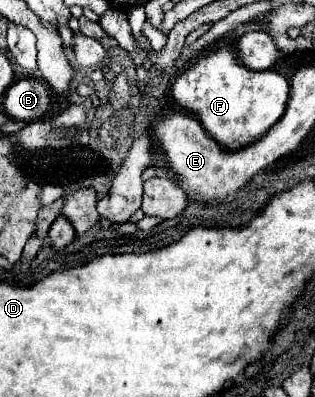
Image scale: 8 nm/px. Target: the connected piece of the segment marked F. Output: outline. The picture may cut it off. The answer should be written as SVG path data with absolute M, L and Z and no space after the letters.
M220 41L220 45L198 57L178 79L172 83L172 97L190 115L194 115L202 127L226 149L240 149L272 127L286 109L290 85L284 75L268 71L252 71L240 63L232 45Z

